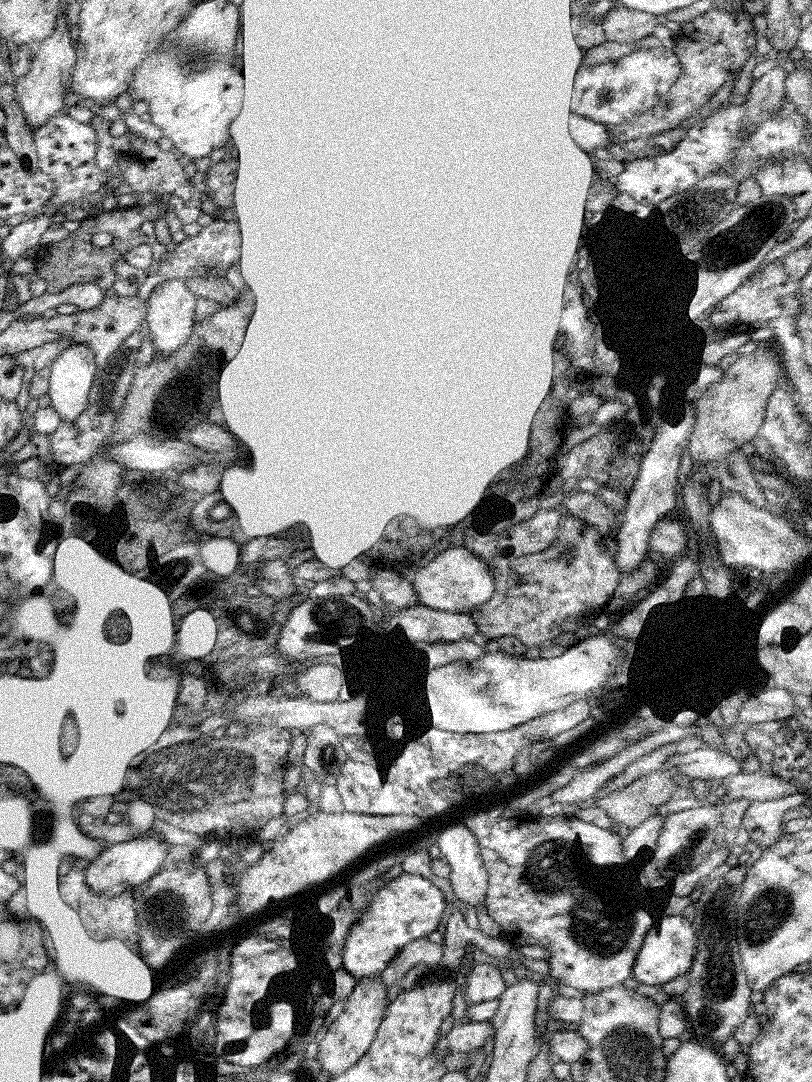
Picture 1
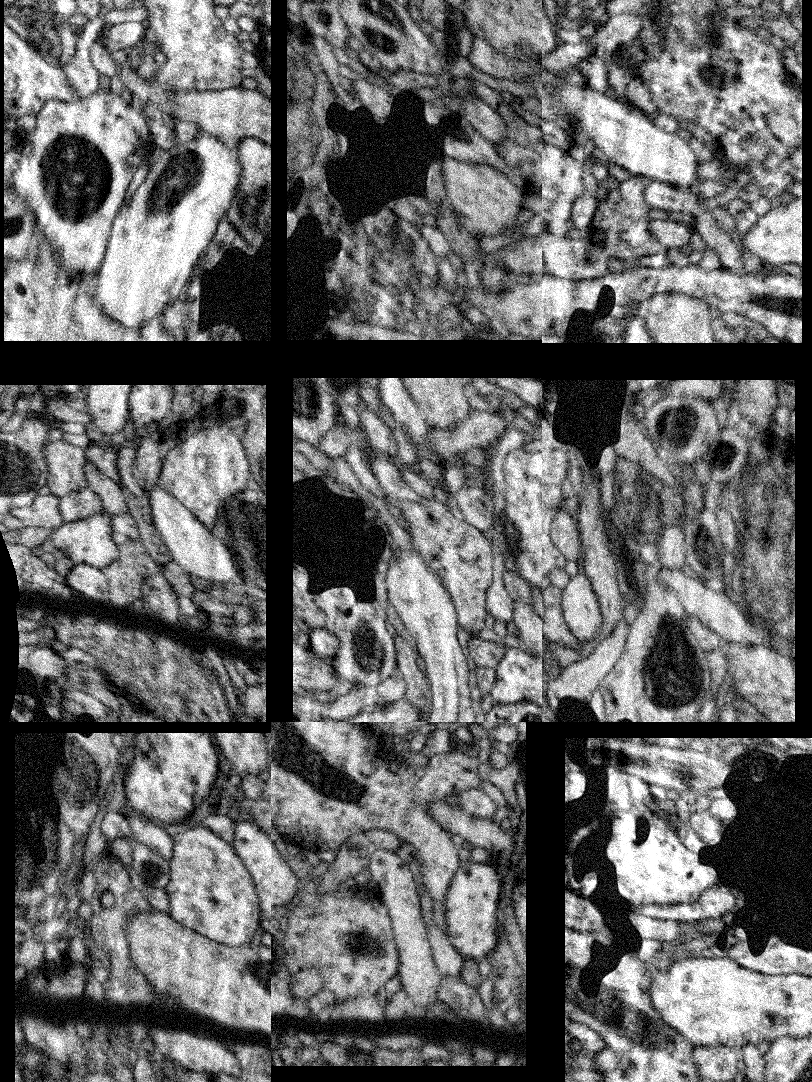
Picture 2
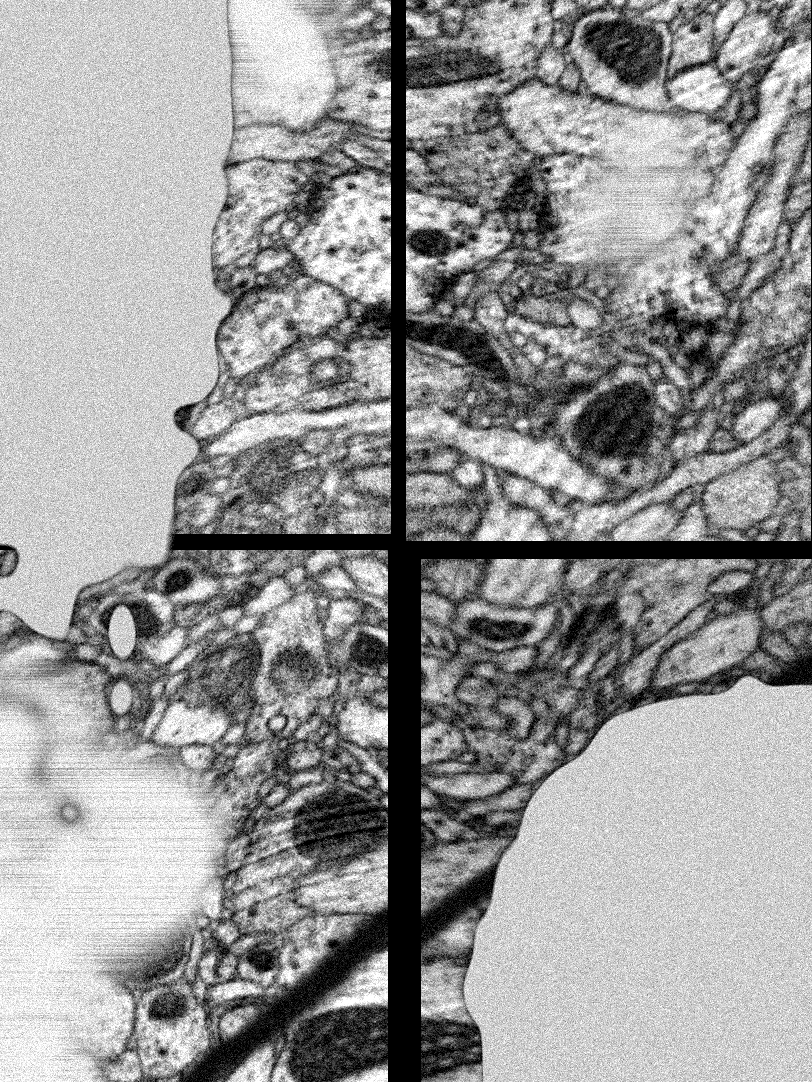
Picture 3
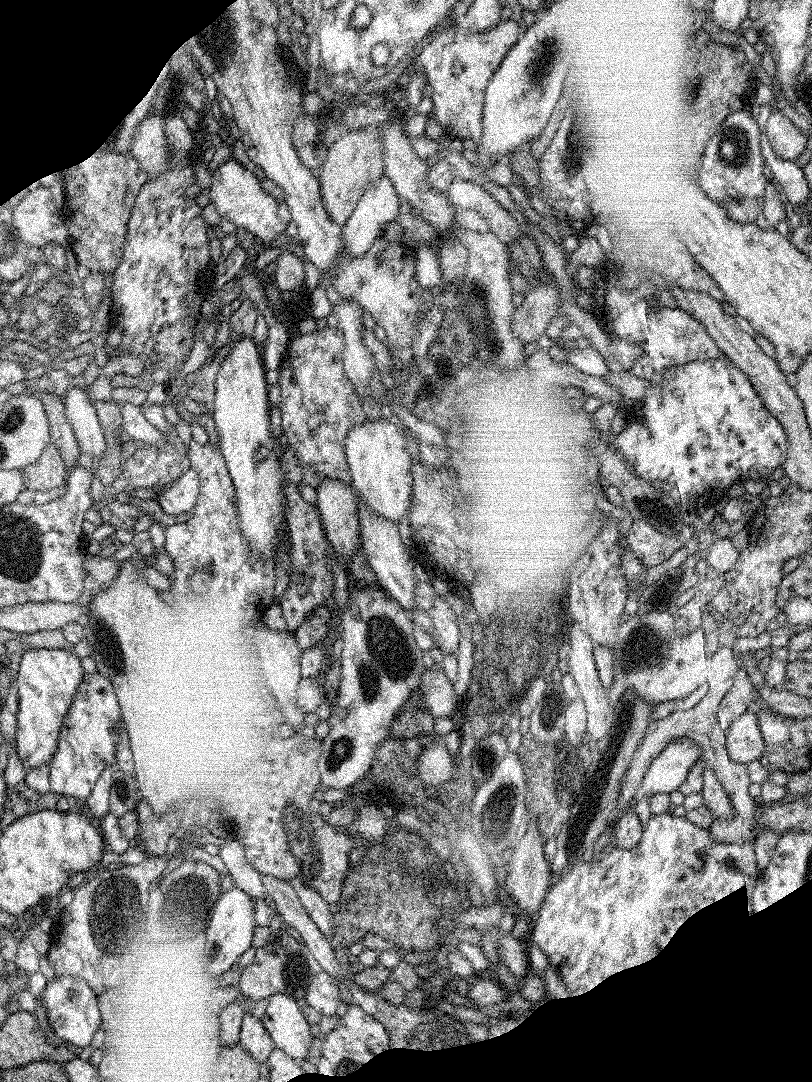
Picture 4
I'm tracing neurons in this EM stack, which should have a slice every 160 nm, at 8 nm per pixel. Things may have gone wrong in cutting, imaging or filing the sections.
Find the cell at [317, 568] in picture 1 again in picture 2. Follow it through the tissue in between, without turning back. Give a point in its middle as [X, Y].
[379, 101]

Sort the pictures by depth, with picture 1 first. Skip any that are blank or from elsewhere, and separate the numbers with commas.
1, 4, 2, 3

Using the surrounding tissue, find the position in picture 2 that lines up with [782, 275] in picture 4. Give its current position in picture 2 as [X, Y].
[709, 1021]

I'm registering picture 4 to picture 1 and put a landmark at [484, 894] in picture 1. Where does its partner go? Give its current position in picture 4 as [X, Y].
[28, 609]

